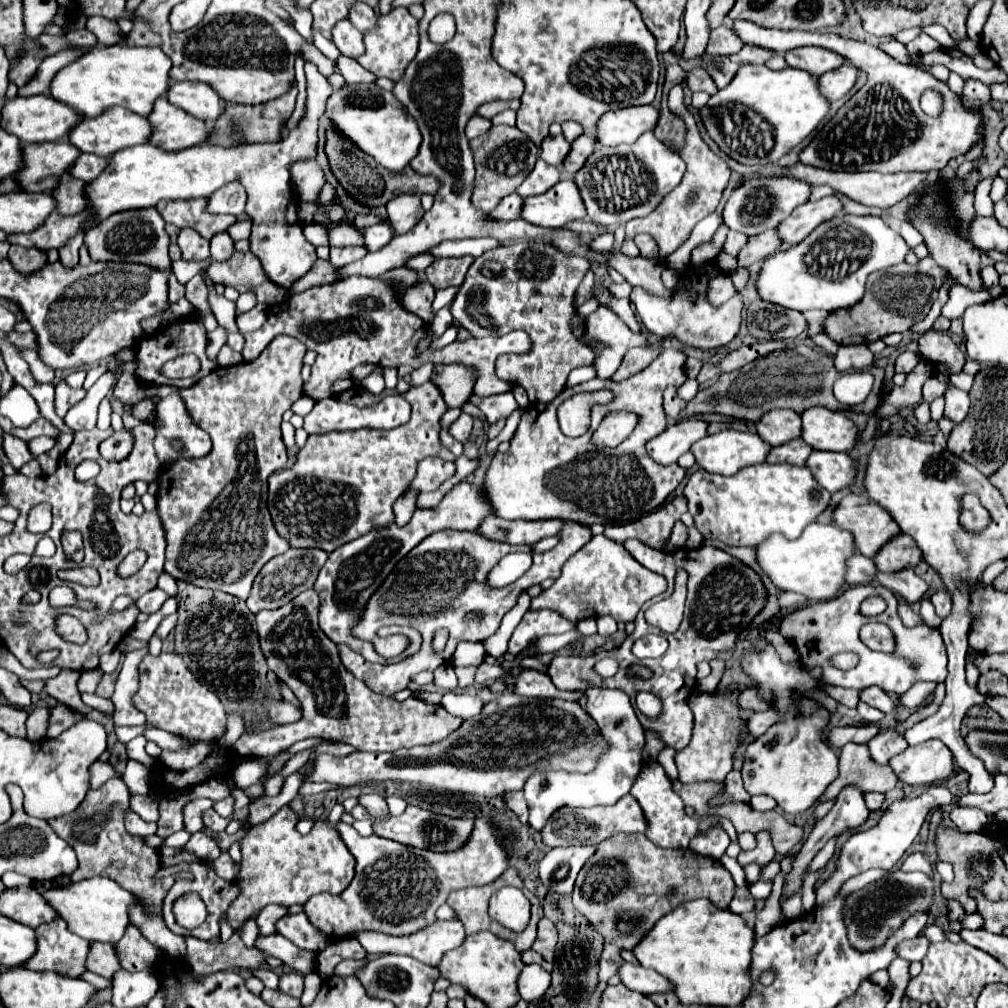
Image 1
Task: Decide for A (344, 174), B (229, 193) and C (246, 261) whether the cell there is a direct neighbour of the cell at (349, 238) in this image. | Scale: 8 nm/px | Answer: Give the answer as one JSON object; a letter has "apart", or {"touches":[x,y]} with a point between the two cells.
{"A":"apart","B":"apart","C":"apart"}

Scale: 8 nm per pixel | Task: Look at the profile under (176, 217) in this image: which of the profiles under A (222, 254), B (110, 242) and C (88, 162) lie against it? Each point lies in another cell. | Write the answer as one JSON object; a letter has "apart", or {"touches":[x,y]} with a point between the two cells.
{"A":{"touches":[217,232]},"B":{"touches":[160,214]},"C":"apart"}

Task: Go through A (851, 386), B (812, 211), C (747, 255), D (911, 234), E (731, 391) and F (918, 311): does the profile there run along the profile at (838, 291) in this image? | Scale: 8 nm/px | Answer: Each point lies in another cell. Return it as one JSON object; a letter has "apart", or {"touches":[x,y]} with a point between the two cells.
{"A":"apart","B":{"touches":[813,230]},"C":{"touches":[773,254]},"D":{"touches":[904,240]},"E":"apart","F":{"touches":[865,287]}}

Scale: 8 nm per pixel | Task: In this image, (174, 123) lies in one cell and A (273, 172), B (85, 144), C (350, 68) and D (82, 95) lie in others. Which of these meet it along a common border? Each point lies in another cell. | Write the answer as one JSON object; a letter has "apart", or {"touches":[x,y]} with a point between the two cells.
{"A":{"touches":[174,150]},"B":{"touches":[150,128]},"C":"apart","D":{"touches":[154,103]}}

